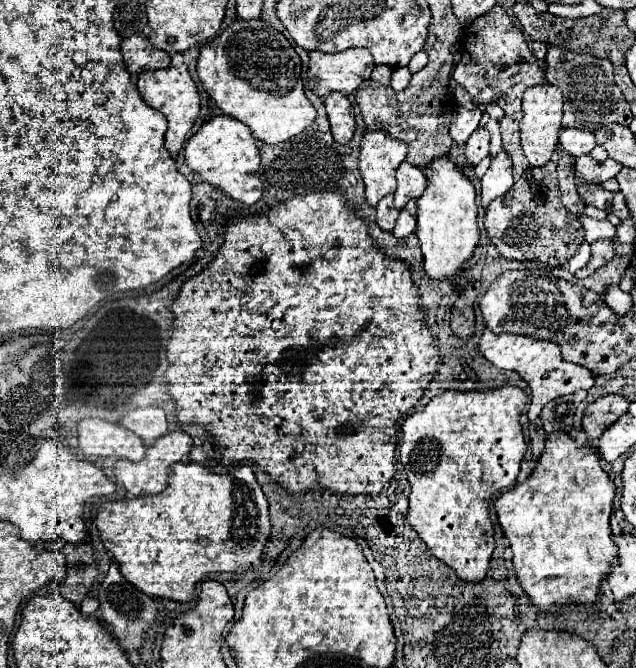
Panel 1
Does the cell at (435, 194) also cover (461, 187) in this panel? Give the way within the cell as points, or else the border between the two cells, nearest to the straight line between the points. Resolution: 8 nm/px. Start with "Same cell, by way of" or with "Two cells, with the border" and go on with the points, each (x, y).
Same cell, by way of (448, 191)

